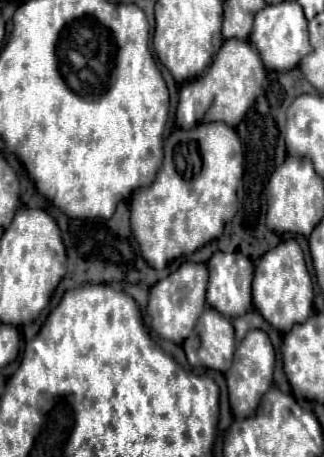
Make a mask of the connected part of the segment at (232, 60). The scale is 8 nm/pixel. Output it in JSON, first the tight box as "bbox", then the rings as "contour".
{"bbox":[177,39,265,127],"contour":[[[227,39],[215,61],[211,63],[209,71],[195,79],[189,81],[181,87],[179,93],[179,107],[177,107],[177,123],[179,127],[183,127],[183,97],[191,97],[195,99],[195,117],[197,123],[199,121],[223,121],[231,127],[235,127],[243,115],[249,111],[249,107],[255,103],[259,91],[261,91],[261,83],[265,81],[265,67],[259,59],[259,53],[255,51],[255,47],[251,47],[249,41],[241,41],[241,39]]]}

